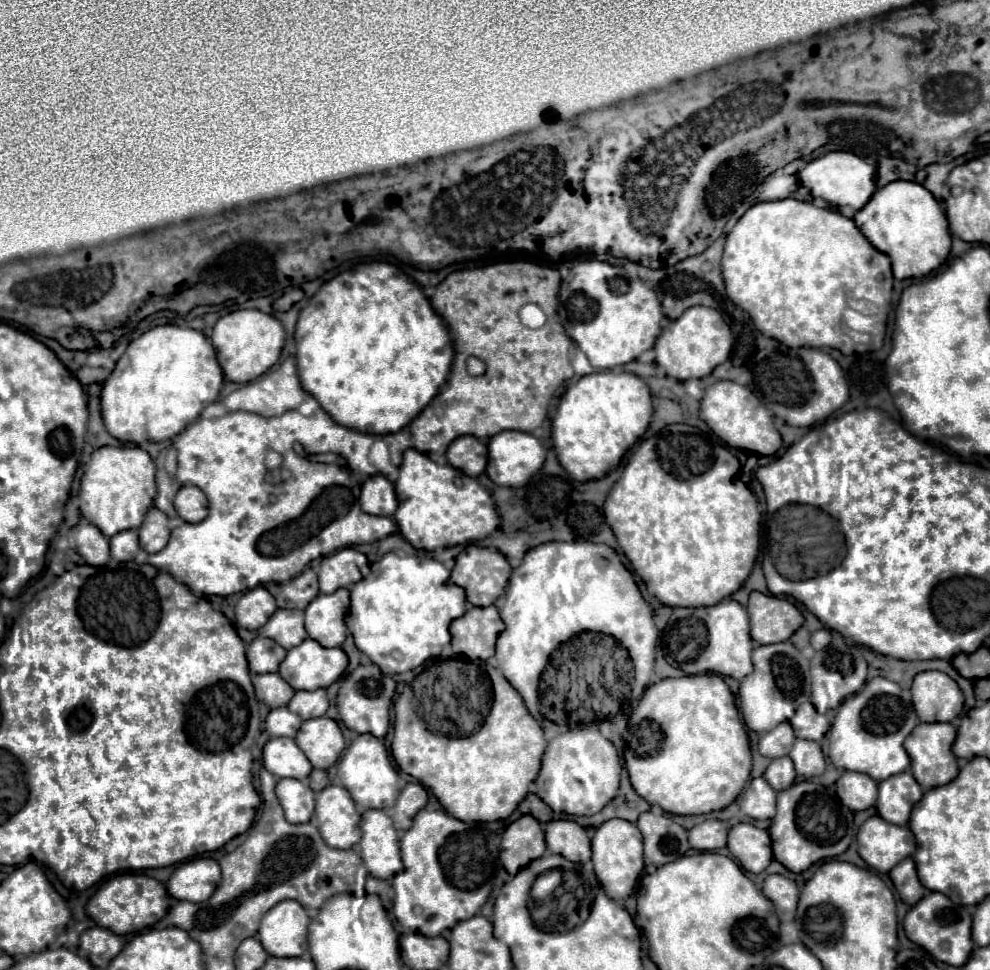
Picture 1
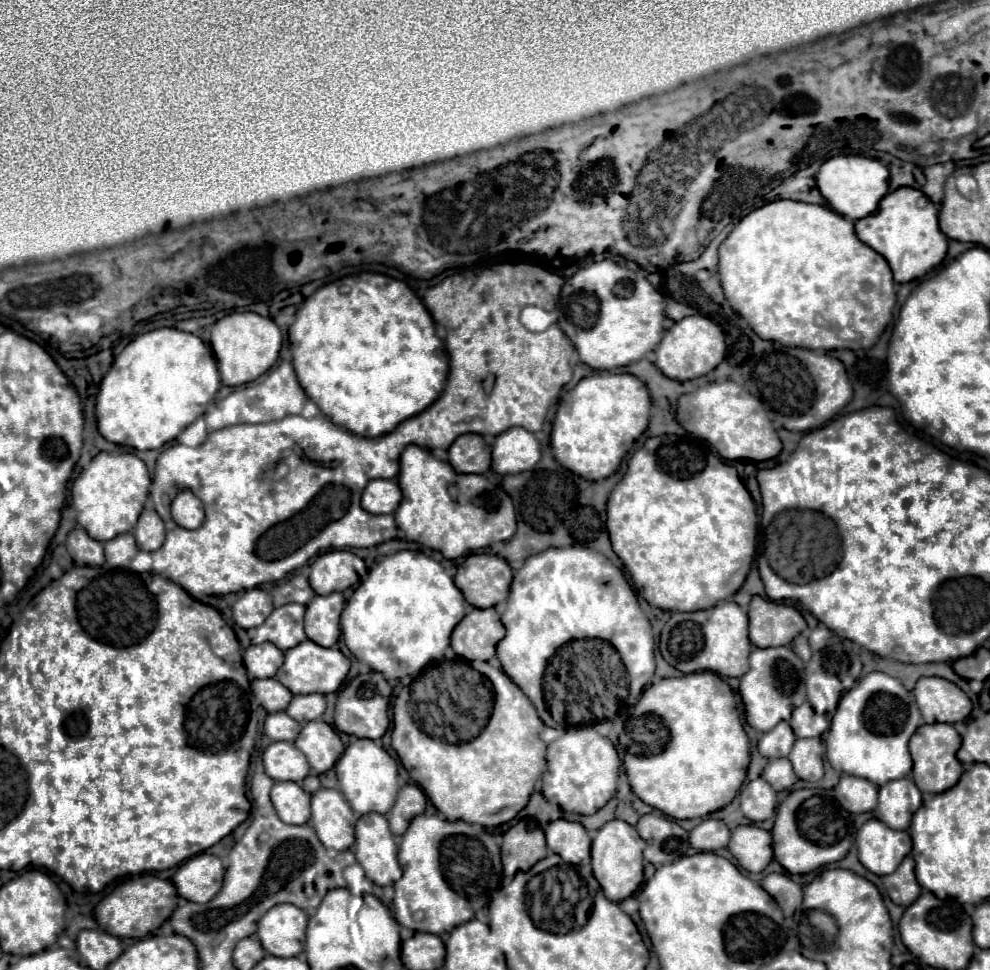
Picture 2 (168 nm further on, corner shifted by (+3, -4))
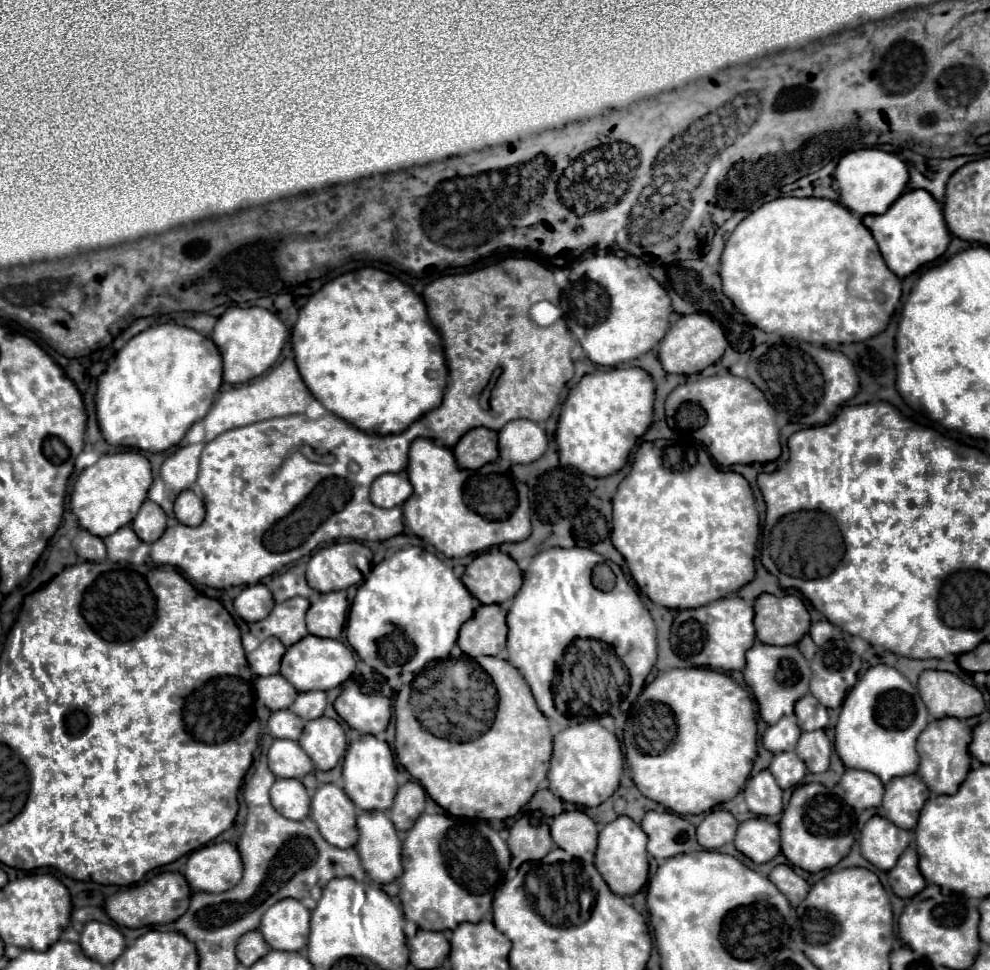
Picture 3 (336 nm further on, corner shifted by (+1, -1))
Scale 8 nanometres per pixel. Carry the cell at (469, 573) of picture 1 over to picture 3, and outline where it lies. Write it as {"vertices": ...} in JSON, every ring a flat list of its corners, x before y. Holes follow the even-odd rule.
{"vertices":[[485,551,477,555,461,577,465,587,481,603,503,603,513,599,521,589,521,569,501,551]]}

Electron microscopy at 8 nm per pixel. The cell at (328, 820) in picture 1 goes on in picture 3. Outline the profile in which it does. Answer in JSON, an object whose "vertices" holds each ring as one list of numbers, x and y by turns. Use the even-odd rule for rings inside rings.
{"vertices":[[333,783,317,787,311,801,309,817,317,823,321,835,331,845,347,849,357,843,355,805,353,801,349,801,347,793,341,787]]}

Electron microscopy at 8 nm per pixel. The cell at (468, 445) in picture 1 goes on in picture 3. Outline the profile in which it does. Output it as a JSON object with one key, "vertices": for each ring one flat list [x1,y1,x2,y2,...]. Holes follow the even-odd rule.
{"vertices":[[477,427,461,437,461,441,453,447,455,459,463,469,481,469,487,463,499,459,497,453,497,431]]}

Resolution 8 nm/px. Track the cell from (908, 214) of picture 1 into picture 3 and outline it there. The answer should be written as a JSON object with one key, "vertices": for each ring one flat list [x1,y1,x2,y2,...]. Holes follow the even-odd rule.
{"vertices":[[923,189,905,191,883,215,865,215,863,223,873,233,887,267,897,277,907,277,921,265,941,257,951,241,941,205]]}

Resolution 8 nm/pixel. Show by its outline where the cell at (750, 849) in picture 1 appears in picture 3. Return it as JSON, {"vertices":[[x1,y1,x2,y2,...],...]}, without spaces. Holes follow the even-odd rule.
{"vertices":[[761,817,747,819,737,829,735,847,753,863,767,863,781,851,779,827]]}

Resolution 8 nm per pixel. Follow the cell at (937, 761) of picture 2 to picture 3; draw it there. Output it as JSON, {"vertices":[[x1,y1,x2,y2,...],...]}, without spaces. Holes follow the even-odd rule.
{"vertices":[[955,717,931,721,923,729,921,737,917,739,917,753,921,757,917,775,925,781,931,793,937,793,937,795,957,793,961,781,965,781,971,767,971,755,967,751,969,741,971,741,971,729,961,719,955,719]]}

